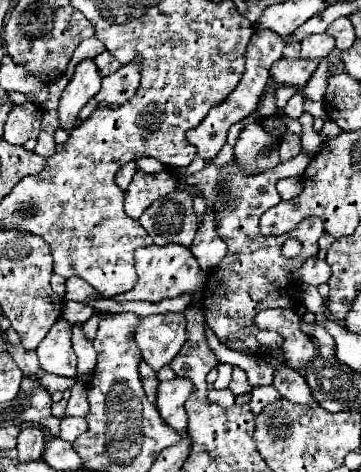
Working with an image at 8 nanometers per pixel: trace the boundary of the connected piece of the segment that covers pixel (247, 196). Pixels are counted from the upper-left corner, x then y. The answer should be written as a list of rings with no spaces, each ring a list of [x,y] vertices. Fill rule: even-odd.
[[[306,152],[294,156],[288,162],[278,164],[272,170],[260,174],[244,174],[234,172],[226,174],[218,166],[208,164],[202,172],[190,174],[186,178],[186,186],[192,190],[192,196],[202,196],[206,206],[216,214],[216,232],[228,244],[228,252],[224,260],[210,272],[208,282],[202,292],[202,312],[206,316],[206,324],[214,330],[220,342],[226,340],[244,340],[248,334],[254,334],[260,344],[268,348],[280,348],[282,336],[276,332],[262,332],[254,324],[254,316],[268,308],[294,308],[298,306],[294,284],[290,280],[290,272],[300,268],[300,264],[318,254],[318,238],[324,234],[324,224],[318,218],[306,218],[284,236],[264,236],[258,228],[258,220],[262,212],[270,206],[280,204],[280,194],[276,192],[276,180],[288,176],[302,176],[308,166],[310,156]],[[290,238],[302,242],[302,252],[294,258],[282,256],[282,244]]]

